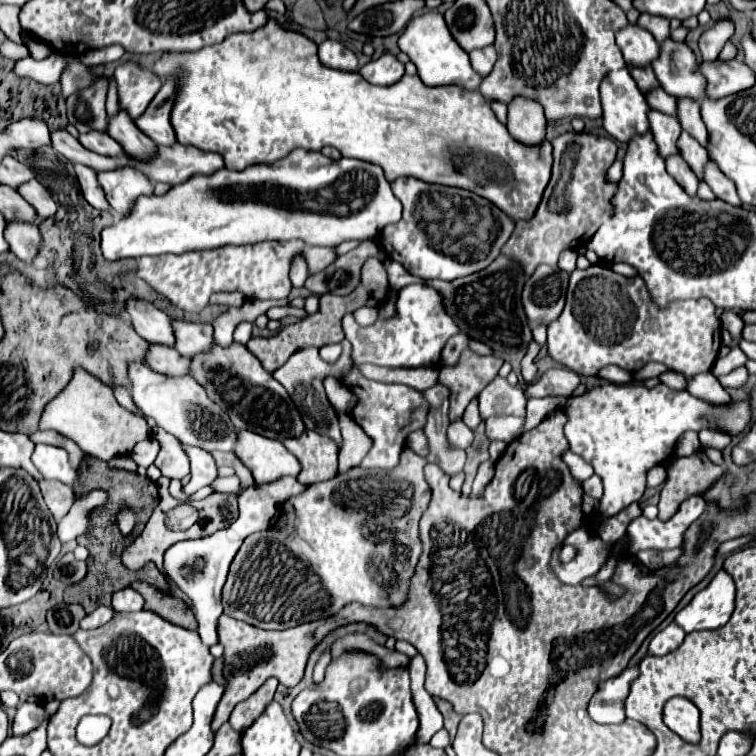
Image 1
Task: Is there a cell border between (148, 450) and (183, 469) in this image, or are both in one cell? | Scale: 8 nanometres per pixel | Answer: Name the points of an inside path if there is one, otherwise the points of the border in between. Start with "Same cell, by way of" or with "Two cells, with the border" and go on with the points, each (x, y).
Two cells, with the border (152, 437), (156, 438), (161, 445), (160, 453), (158, 454), (158, 457), (156, 458), (154, 464)

